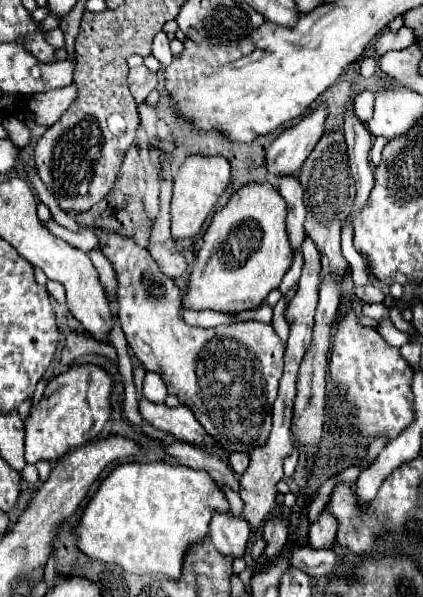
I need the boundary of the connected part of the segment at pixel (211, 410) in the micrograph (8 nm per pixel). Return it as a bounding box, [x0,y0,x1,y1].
[97,229,285,453]

